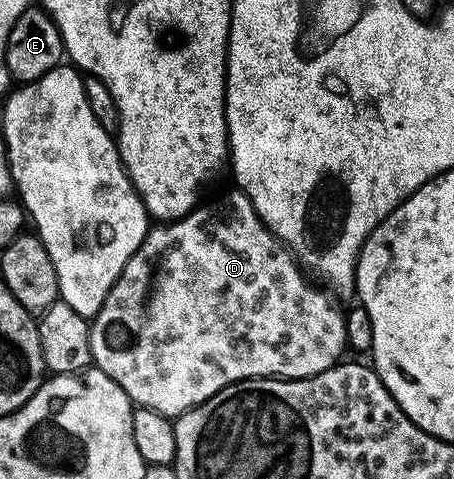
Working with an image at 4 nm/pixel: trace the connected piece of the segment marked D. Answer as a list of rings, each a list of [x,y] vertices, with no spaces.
[[[237,188],[231,190],[230,198],[210,202],[207,206],[199,204],[185,218],[155,225],[158,226],[155,230],[154,227],[147,229],[146,239],[122,269],[122,275],[108,292],[104,304],[98,307],[98,313],[93,315],[90,322],[90,357],[93,365],[103,370],[130,397],[135,407],[177,416],[216,396],[216,392],[225,386],[243,382],[245,378],[311,378],[339,365],[342,350],[347,349],[345,313],[334,307],[333,300],[324,291],[306,282],[305,276],[298,271],[299,263],[295,255],[263,224],[262,217],[255,212],[248,196]]]

